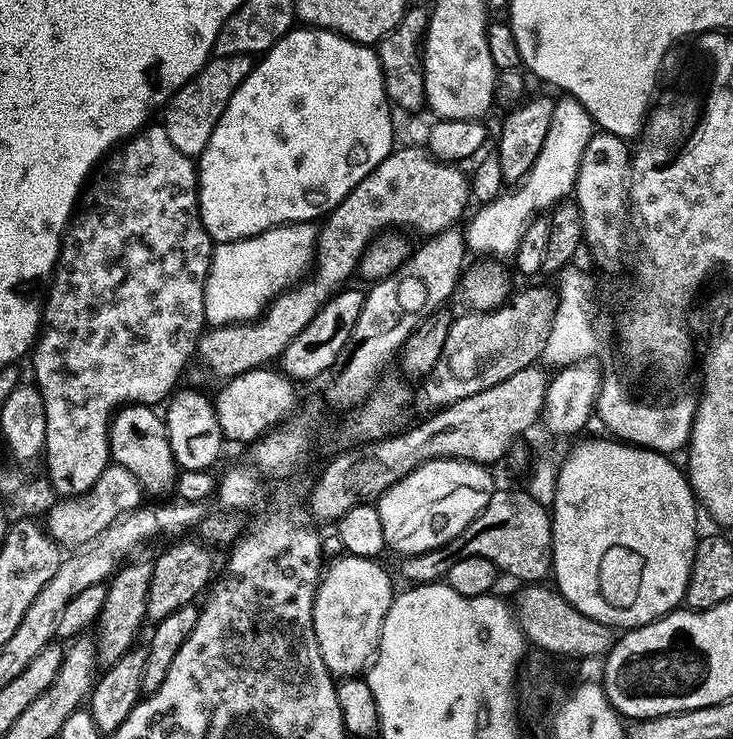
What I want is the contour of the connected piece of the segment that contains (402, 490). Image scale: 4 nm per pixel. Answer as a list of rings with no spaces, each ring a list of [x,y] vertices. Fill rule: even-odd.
[[[443,458],[427,460],[413,472],[406,474],[376,504],[382,518],[389,549],[400,552],[401,557],[422,554],[426,550],[442,548],[449,544],[490,502],[494,491],[492,476],[483,464],[473,460]]]

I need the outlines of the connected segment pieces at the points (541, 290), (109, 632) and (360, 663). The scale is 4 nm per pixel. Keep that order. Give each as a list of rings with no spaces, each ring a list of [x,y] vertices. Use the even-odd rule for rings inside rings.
[[[544,286],[528,288],[519,294],[513,293],[506,302],[491,311],[467,311],[461,317],[455,317],[446,336],[445,345],[442,346],[442,354],[431,371],[423,379],[422,402],[430,410],[439,410],[446,405],[470,397],[471,394],[480,393],[484,387],[497,385],[505,381],[511,374],[518,370],[535,365],[542,355],[546,340],[553,335],[557,319],[559,295]],[[480,364],[484,367],[484,381],[480,381]]]
[[[136,560],[117,567],[114,575],[107,581],[108,593],[104,599],[104,606],[100,611],[96,624],[94,639],[96,641],[96,658],[101,665],[107,666],[118,662],[137,643],[136,635],[149,615],[146,610],[148,591],[152,581],[153,561]],[[133,563],[133,564],[132,564]]]
[[[340,554],[332,565],[323,569],[320,585],[316,587],[316,601],[312,611],[312,629],[318,638],[318,650],[322,650],[322,662],[326,662],[329,672],[336,678],[356,678],[371,665],[377,648],[380,647],[382,626],[392,605],[394,587],[392,576],[370,556],[350,556]]]

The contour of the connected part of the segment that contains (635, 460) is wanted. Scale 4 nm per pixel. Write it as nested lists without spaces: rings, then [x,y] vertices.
[[[615,438],[608,440],[584,440],[576,444],[568,452],[568,457],[558,466],[556,474],[556,496],[550,505],[552,518],[552,571],[556,576],[554,587],[574,606],[574,610],[582,610],[586,618],[594,618],[594,622],[602,622],[613,630],[627,630],[646,626],[650,622],[660,620],[675,611],[684,601],[686,586],[690,582],[690,570],[694,562],[694,550],[698,539],[696,532],[696,512],[698,501],[692,495],[692,488],[688,484],[688,477],[675,464],[675,459],[669,458],[663,452],[656,452],[652,448],[642,448],[634,444],[621,442]]]

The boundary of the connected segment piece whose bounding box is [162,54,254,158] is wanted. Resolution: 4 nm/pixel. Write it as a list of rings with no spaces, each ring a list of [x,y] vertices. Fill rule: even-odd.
[[[217,55],[209,59],[208,63],[196,73],[192,79],[187,80],[183,86],[175,92],[163,109],[164,120],[162,126],[168,134],[174,146],[182,150],[187,156],[199,157],[203,152],[206,142],[210,142],[210,134],[216,129],[221,114],[226,110],[234,90],[247,78],[254,64],[247,55],[234,56]]]

